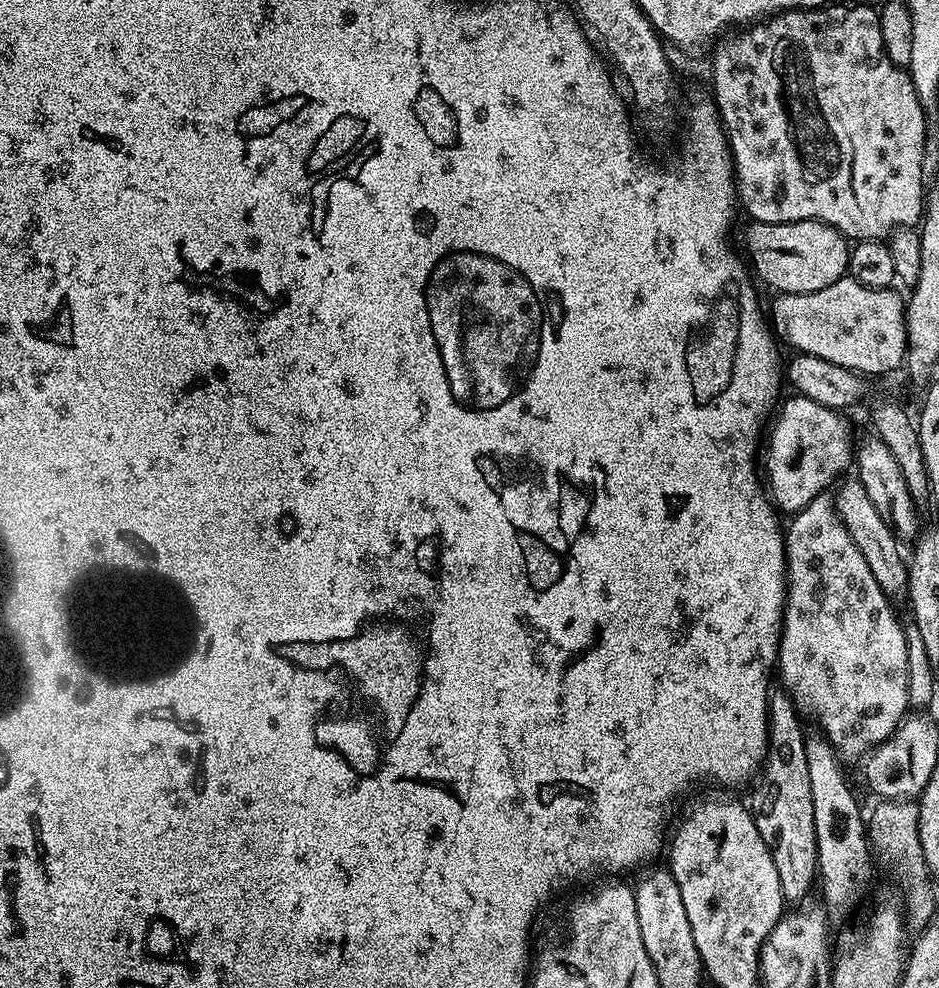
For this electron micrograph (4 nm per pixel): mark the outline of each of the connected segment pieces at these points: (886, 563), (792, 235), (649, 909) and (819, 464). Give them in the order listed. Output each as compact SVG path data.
M860 479L847 480L843 481L845 484L840 489L838 489L839 487L835 489L836 513L840 516L840 520L846 526L850 536L854 538L858 550L862 550L866 564L870 566L870 570L874 570L874 578L878 578L878 586L882 586L883 592L889 599L898 600L900 597L903 599L908 590L908 564L905 553L904 556L900 553L901 541L889 521L884 519L875 508Z
M817 220L781 224L752 222L749 225L744 232L744 248L748 251L746 260L761 285L769 284L777 288L775 291L780 294L806 294L814 290L826 290L826 286L848 275L850 241L837 228Z
M656 866L645 867L639 873L641 876L637 878L636 884L634 883L634 891L638 930L642 930L642 943L646 946L646 954L650 954L650 962L657 972L660 966L670 966L674 964L674 960L678 960L672 956L692 954L694 950L698 950L698 946L694 944L694 930L690 930L690 918L686 918L686 906L682 906L682 890L678 890L678 882L674 882L667 867L652 867Z
M792 394L786 400L775 409L774 419L766 432L766 491L781 513L795 514L802 511L814 497L828 490L828 487L831 489L836 476L843 477L843 472L853 467L854 439L837 409L827 408L799 394Z

